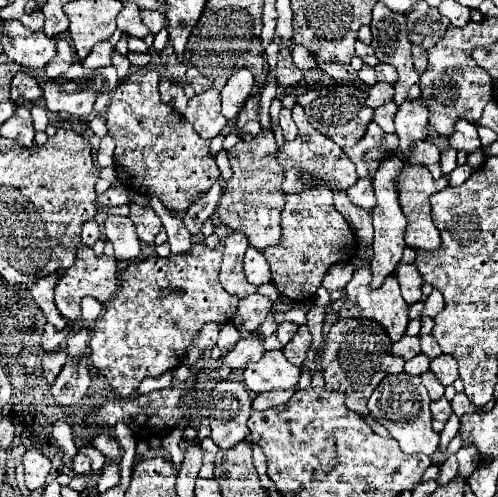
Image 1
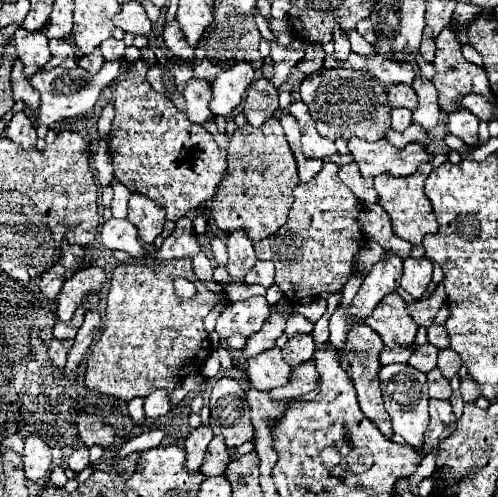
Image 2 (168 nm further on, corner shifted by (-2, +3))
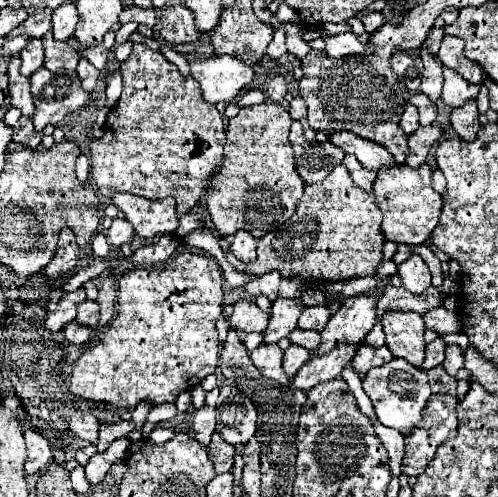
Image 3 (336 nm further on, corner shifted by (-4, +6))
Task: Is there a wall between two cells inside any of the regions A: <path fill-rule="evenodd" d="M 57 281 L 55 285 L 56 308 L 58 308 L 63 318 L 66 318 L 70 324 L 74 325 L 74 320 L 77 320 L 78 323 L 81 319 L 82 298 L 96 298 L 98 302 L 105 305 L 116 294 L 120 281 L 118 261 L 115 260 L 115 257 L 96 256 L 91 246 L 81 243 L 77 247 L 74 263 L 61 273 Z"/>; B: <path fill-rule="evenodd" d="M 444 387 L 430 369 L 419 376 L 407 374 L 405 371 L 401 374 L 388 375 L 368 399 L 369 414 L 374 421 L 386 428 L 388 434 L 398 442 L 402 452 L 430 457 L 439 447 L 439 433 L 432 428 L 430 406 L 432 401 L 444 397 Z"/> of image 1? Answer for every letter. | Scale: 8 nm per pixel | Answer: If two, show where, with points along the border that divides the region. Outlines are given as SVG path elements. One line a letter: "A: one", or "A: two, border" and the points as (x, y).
A: one
B: two, border (420, 375), (421, 384), (433, 400)

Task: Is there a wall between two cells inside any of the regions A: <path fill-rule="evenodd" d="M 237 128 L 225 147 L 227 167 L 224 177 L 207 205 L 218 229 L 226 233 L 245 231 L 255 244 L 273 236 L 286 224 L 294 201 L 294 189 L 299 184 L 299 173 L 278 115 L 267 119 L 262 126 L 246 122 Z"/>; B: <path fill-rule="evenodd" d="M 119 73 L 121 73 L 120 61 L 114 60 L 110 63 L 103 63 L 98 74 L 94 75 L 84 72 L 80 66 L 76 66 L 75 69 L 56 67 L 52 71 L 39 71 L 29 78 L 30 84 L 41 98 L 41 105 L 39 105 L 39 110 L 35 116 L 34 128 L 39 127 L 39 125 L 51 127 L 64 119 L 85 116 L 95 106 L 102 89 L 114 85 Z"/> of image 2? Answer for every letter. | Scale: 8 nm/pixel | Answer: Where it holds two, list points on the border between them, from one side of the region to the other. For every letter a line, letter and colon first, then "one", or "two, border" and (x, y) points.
A: one
B: one

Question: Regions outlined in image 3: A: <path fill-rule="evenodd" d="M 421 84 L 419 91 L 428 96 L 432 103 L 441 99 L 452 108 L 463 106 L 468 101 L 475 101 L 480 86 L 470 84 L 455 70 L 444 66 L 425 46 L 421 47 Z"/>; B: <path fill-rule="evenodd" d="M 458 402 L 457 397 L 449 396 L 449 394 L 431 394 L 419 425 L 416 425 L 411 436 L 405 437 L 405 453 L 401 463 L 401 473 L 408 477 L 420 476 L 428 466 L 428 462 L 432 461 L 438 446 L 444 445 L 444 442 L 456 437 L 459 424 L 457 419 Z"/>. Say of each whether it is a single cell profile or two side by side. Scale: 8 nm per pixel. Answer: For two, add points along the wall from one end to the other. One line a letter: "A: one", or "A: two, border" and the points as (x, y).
A: two, border (443, 65), (441, 67), (442, 87), (440, 98)
B: one

